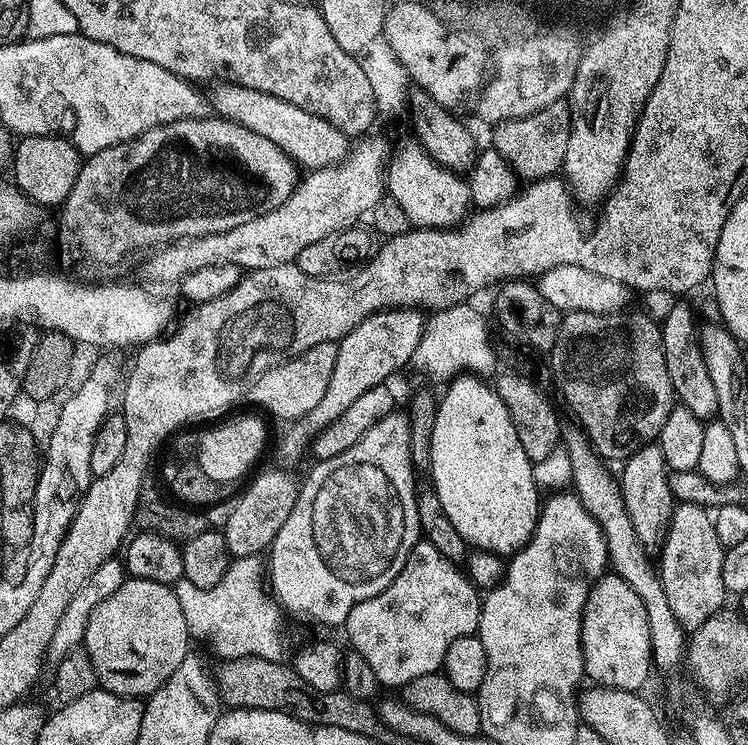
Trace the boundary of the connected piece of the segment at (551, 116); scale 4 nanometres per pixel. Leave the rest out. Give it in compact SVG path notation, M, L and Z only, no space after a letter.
M567 99L550 102L542 110L525 116L515 116L509 120L501 120L492 132L491 147L516 173L521 181L547 180L555 177L564 167L566 158L566 142L570 142L572 129L572 111L568 109Z

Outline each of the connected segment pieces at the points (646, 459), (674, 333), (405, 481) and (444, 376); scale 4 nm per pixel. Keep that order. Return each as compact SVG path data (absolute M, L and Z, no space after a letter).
M659 443L642 445L633 456L623 461L620 482L620 497L624 499L626 514L630 514L630 522L634 522L634 534L638 534L638 542L648 553L659 553L664 546L668 533L668 522L672 517L674 497L670 483L670 469L666 458L662 458Z
M676 304L660 324L662 334L662 350L666 354L666 374L670 374L673 397L686 410L694 413L694 418L705 422L713 419L719 410L717 391L714 390L713 379L706 366L706 358L703 356L704 345L700 328L696 325L698 312L688 304Z
M400 410L390 413L386 418L382 418L382 422L378 422L378 426L366 430L366 434L362 434L362 438L358 438L358 442L354 442L354 446L350 446L350 450L342 450L342 454L329 460L316 460L313 465L308 472L308 477L303 477L300 497L294 510L290 510L290 518L286 518L286 522L282 522L282 530L278 530L272 547L267 553L266 572L270 577L271 595L287 615L289 612L290 615L297 616L300 620L309 616L310 619L317 620L320 624L342 626L353 606L366 598L374 598L374 594L386 590L386 586L390 586L390 582L394 582L394 578L398 578L398 570L402 570L402 566L406 566L406 558L410 554L410 550L422 536L418 522L418 506L416 505L418 476L412 465L410 426L407 415Z
M465 302L433 311L427 319L424 334L418 342L418 350L414 350L411 363L424 366L430 375L443 382L451 381L461 373L475 374L481 378L491 377L497 371L496 348L488 333L487 318L472 306Z

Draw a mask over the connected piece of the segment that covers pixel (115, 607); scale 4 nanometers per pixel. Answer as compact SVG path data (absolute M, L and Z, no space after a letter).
M126 578L110 598L98 602L94 614L90 614L90 622L86 622L83 649L90 654L90 662L94 662L94 670L99 687L119 696L147 698L158 691L163 684L178 670L182 658L190 654L188 648L190 633L186 626L186 618L182 615L182 606L176 597L175 587L162 582Z

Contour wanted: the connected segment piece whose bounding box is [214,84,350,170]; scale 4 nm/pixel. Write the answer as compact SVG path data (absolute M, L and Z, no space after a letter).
M227 84L221 89L216 96L216 104L214 100L215 111L217 108L221 117L229 118L249 132L270 138L270 142L274 142L274 146L296 161L301 169L333 168L349 155L350 140L345 136L343 127L318 118L318 114L310 114L302 110L302 106L282 102L282 98L274 98L237 84Z

